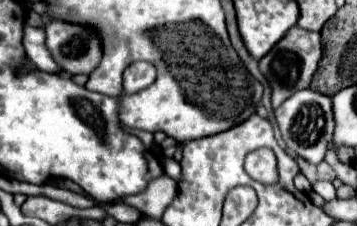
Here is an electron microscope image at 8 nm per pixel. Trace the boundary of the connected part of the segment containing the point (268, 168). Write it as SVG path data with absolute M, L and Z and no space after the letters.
M255 150L245 158L245 170L255 180L263 184L273 184L277 180L275 154L271 150Z

